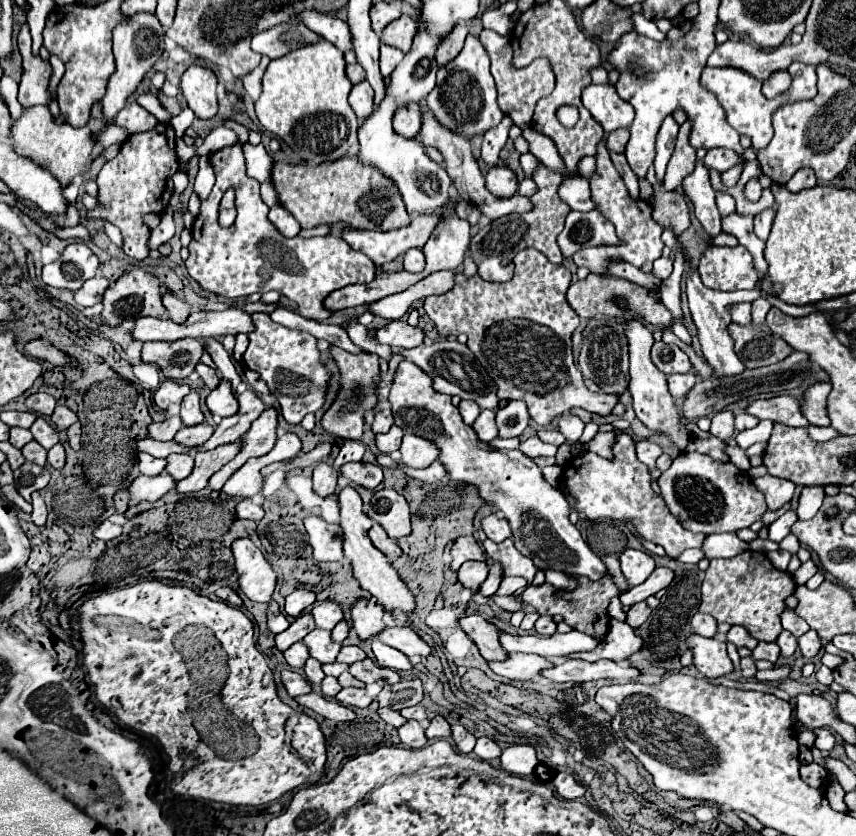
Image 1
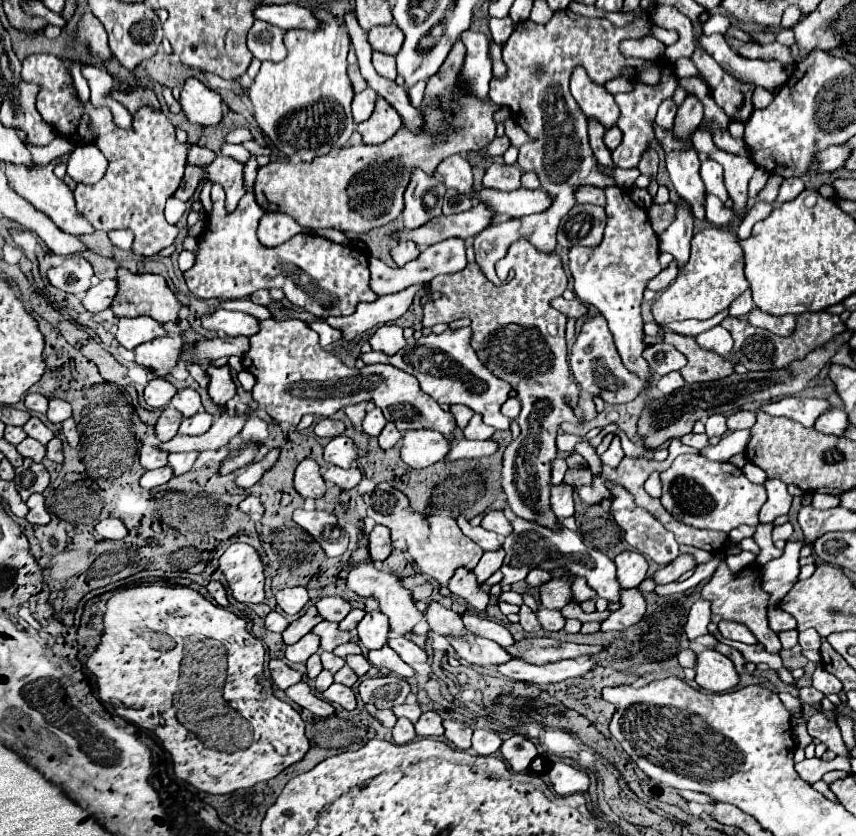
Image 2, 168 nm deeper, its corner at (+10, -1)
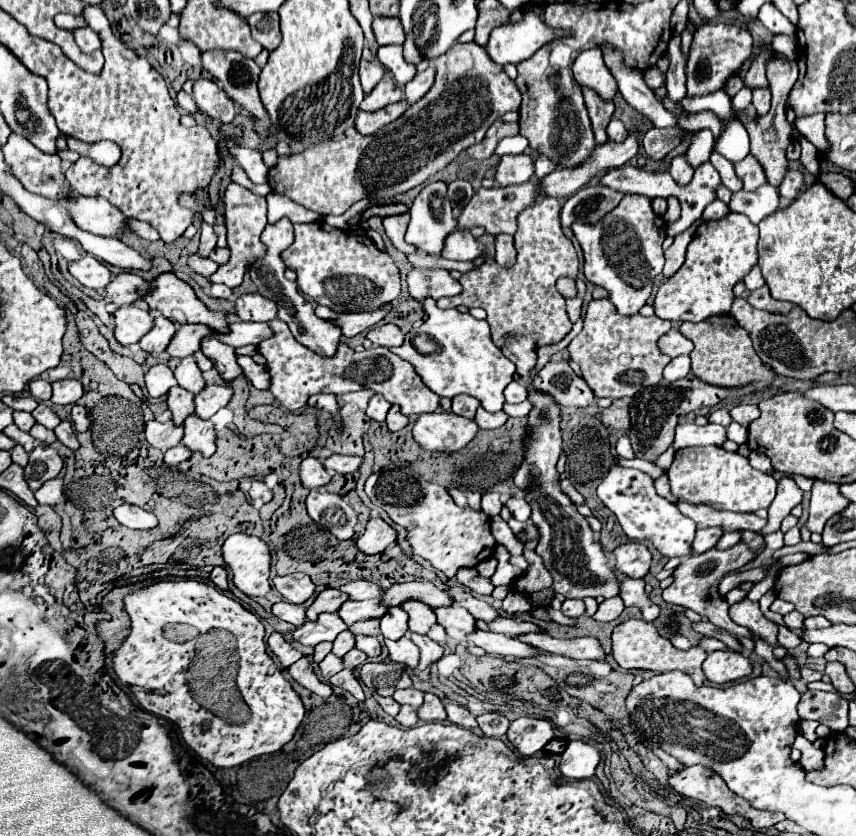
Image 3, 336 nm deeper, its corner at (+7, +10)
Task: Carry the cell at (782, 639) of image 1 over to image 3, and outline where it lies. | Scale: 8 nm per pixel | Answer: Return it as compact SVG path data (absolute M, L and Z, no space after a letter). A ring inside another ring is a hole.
M793 610L793 612L789 612L787 616L783 616L783 624L789 628L789 630L799 630L801 626L803 626L803 616L797 612L797 610Z

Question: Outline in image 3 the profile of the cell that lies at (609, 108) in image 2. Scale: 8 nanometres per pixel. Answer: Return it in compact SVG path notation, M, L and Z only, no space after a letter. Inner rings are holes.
M591 48L581 52L573 62L573 76L583 88L591 88L605 102L611 102L617 96L617 82L611 70L603 62L603 52Z

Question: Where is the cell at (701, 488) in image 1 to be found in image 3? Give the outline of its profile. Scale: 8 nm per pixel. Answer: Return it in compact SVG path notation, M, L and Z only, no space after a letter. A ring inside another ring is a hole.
M719 446L683 448L675 452L675 460L667 470L671 480L671 494L679 502L707 504L715 510L729 512L755 512L769 508L775 498L777 482L773 476L751 468L749 460L737 452L727 452Z

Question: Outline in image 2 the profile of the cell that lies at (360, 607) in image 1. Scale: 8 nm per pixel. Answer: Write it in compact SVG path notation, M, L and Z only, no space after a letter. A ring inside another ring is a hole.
M370 611L360 625L356 627L360 643L366 649L380 649L386 645L388 641L388 633L390 633L390 625L388 625L388 617L384 617L384 613L380 611Z

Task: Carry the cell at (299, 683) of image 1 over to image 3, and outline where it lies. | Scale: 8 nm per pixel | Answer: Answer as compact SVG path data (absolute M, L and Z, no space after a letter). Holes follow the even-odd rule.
M273 632L273 634L269 636L267 644L269 644L271 652L279 658L279 662L281 662L283 668L289 668L293 662L297 662L297 660L303 656L299 650L295 650L291 644L287 644L287 642L283 640L283 636L277 634L277 632Z

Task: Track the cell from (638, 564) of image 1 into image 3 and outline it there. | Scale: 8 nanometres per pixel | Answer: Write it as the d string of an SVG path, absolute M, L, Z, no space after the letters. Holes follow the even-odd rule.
M627 542L615 548L615 570L629 578L643 578L651 566L651 552L641 542Z

